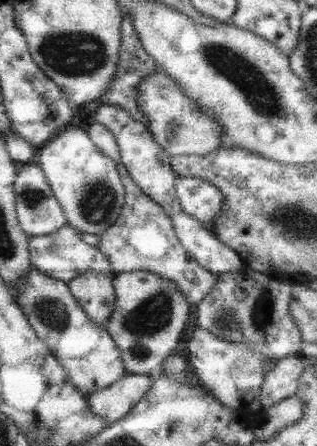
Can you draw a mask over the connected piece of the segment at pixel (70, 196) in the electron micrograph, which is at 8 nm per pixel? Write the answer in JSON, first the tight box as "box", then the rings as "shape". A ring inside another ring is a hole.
{"box":[36,125,125,235],"shape":[[[73,125],[48,139],[42,146],[36,148],[36,163],[43,170],[46,180],[51,186],[54,196],[63,209],[66,223],[79,232],[101,235],[111,229],[121,217],[125,205],[125,188],[122,184],[117,164],[111,157],[103,154],[88,136],[88,132],[77,129]]]}

